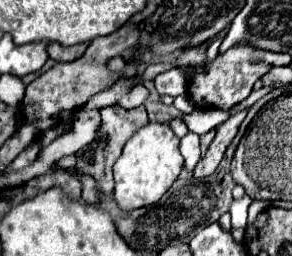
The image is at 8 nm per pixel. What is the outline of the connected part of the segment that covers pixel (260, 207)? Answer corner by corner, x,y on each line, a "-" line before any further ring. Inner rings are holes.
252,200
252,203
249,206
248,210
248,223
247,226
251,225
252,222
256,219
256,216
264,211
272,207
272,202
270,200

